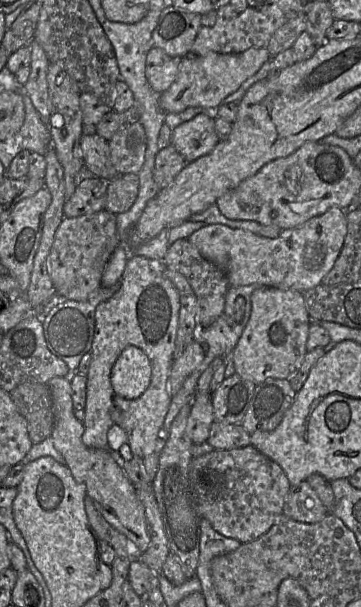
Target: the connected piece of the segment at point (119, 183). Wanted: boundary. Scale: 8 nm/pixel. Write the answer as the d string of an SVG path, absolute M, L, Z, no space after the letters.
M125 173L110 180L106 191L105 210L115 215L127 211L137 197L138 188L138 173Z

